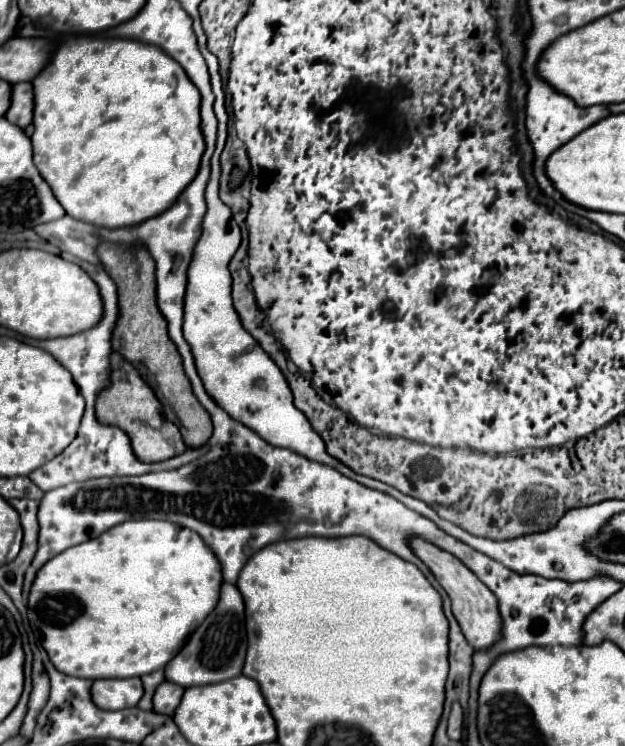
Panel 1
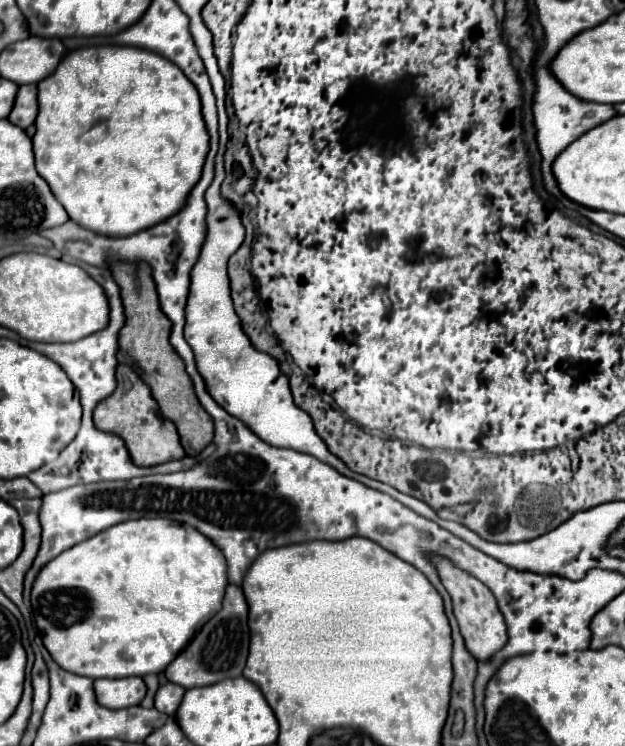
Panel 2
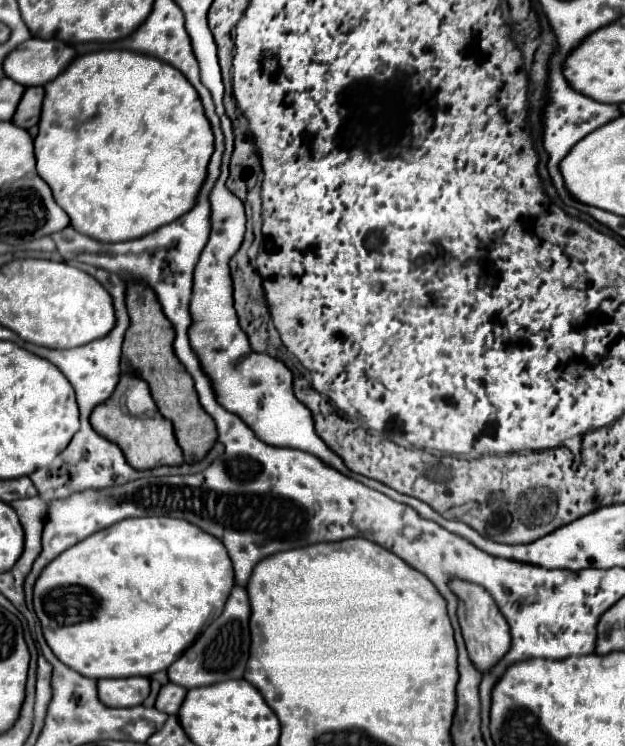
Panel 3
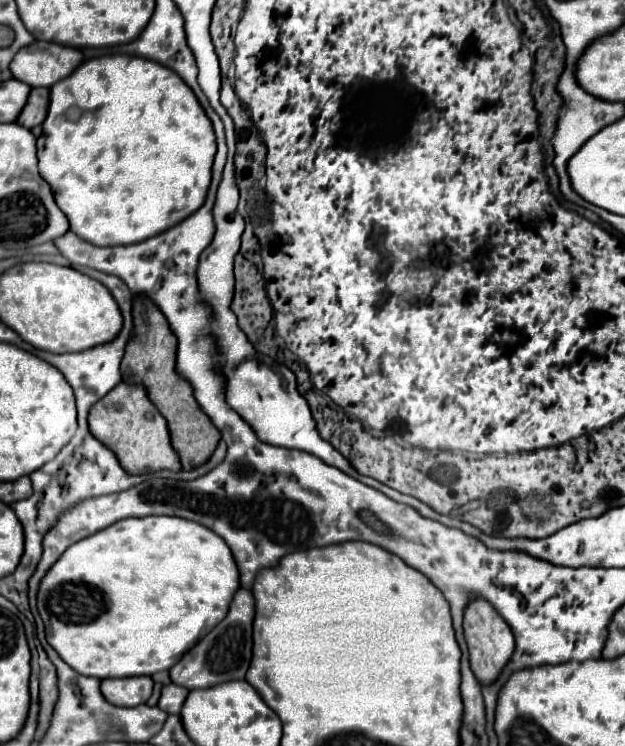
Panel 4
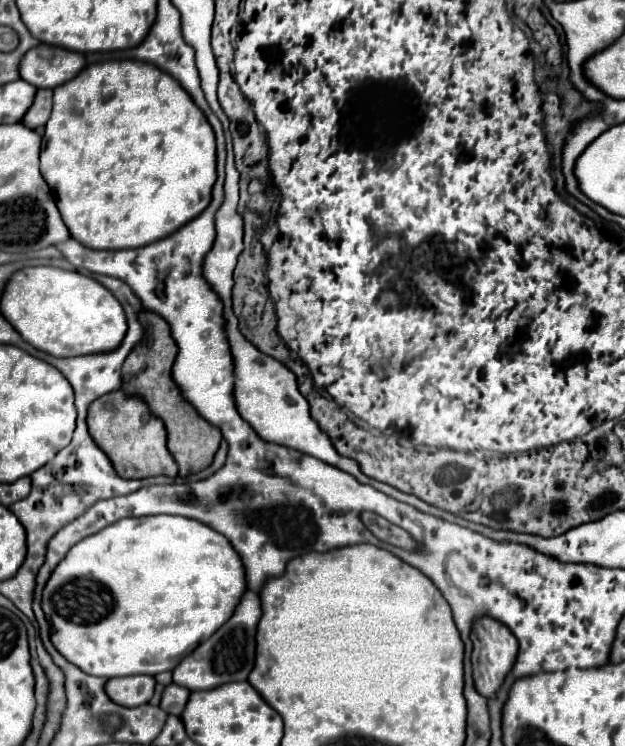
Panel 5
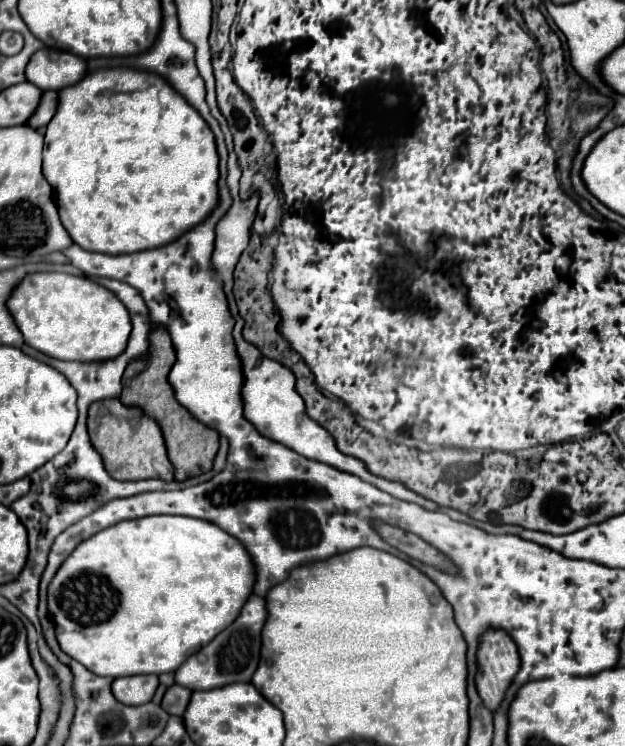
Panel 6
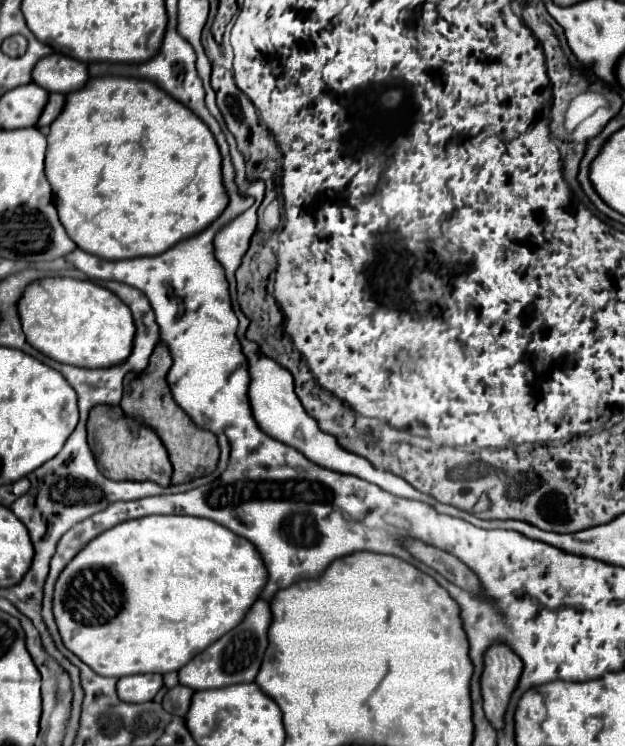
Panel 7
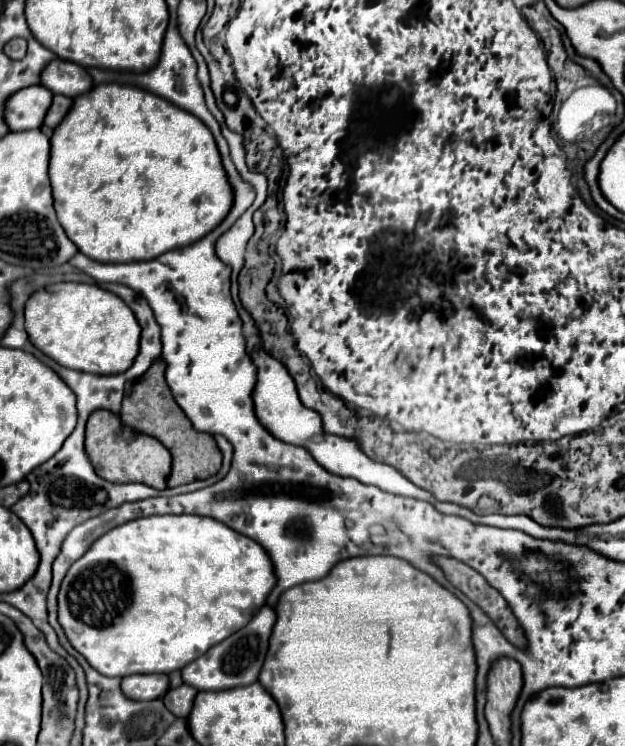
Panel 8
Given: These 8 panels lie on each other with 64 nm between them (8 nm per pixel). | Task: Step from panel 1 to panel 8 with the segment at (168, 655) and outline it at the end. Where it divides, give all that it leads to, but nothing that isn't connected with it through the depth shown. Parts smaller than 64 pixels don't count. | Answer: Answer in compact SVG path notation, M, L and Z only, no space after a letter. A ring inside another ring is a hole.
M168 514L168 516L148 516L148 518L138 518L134 522L126 522L122 526L112 528L104 536L100 536L88 552L72 564L68 570L60 594L58 594L58 620L70 638L72 646L90 662L92 668L102 672L104 676L130 676L130 674L154 674L154 672L164 672L170 674L174 670L182 670L186 664L196 660L198 656L206 654L212 646L220 644L226 640L230 634L238 632L242 626L248 624L248 614L258 612L264 604L268 594L272 592L276 584L272 560L268 552L248 536L242 536L234 532L232 528L226 528L226 524L214 520L214 518L202 518L202 516L192 516L192 514Z

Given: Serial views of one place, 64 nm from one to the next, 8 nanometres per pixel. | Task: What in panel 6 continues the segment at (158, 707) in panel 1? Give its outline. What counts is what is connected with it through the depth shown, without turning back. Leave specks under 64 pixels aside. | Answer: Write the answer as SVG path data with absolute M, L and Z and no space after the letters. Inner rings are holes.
M178 684L170 686L162 698L162 708L172 716L182 716L186 712L186 706L190 702L192 692L188 688L182 688Z

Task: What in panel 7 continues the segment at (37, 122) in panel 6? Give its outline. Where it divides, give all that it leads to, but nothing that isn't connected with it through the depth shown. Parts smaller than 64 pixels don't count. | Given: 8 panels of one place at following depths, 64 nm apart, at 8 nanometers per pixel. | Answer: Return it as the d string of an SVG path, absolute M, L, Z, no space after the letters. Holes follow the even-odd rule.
M58 92L50 94L48 104L46 104L46 108L44 108L44 112L42 112L40 120L38 120L38 128L40 126L50 126L60 116L60 112L64 110L64 104L66 104L66 96L62 96Z

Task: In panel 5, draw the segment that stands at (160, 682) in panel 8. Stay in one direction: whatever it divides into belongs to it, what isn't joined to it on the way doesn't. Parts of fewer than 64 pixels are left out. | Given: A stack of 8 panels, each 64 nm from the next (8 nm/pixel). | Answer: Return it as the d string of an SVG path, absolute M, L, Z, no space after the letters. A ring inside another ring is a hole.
M124 676L106 682L106 694L120 706L142 706L154 694L154 676Z

